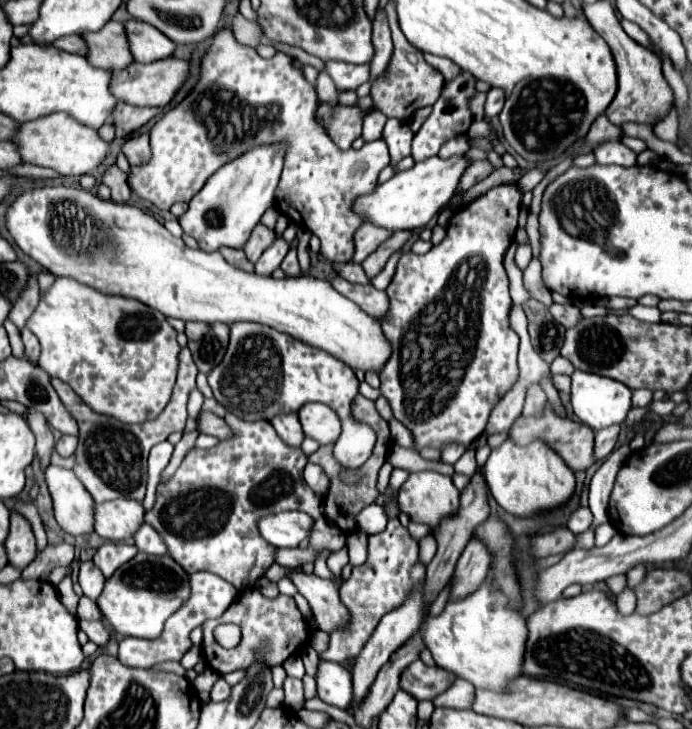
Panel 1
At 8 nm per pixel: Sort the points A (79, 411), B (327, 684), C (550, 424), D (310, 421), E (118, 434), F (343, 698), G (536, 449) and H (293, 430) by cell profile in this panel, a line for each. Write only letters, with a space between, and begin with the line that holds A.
A E
B F
C
D
G
H

